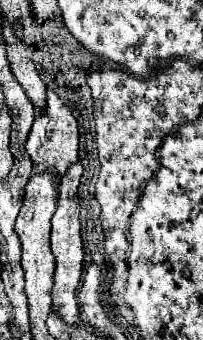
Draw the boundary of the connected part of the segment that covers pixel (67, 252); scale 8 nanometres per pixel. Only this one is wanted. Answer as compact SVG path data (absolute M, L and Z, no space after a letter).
M76 160L66 174L60 178L60 192L58 192L58 208L52 216L52 252L56 254L56 272L54 272L54 288L52 288L52 306L54 310L60 310L60 318L68 324L80 322L80 310L76 302L76 288L82 274L82 262L84 262L84 246L80 238L80 198L78 198L78 184L82 178L82 162Z

